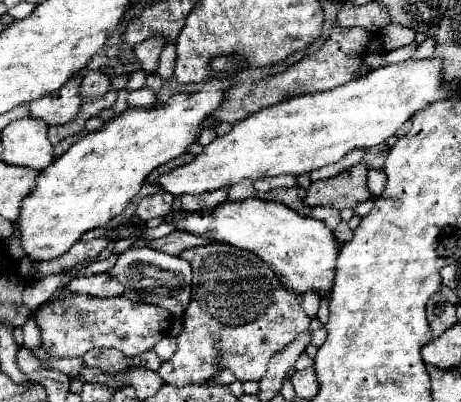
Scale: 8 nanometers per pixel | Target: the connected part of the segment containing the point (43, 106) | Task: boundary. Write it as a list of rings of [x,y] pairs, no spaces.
[[[74,75],[56,95],[36,99],[36,103],[30,103],[30,115],[42,119],[46,125],[64,125],[72,121],[80,107],[80,83],[82,77]]]

